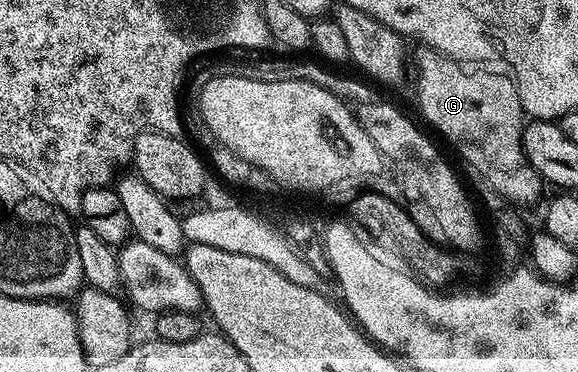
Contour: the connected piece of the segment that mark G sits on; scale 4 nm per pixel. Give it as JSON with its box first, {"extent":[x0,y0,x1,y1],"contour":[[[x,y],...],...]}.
{"extent":[417,50,543,205],"contour":[[[432,50],[424,54],[426,56],[417,60],[417,100],[421,103],[426,122],[434,124],[457,147],[458,154],[482,176],[482,181],[497,190],[512,205],[535,203],[541,196],[543,179],[525,156],[523,113],[512,79],[508,75],[500,76],[497,72],[468,72],[465,69],[468,67]]]}

